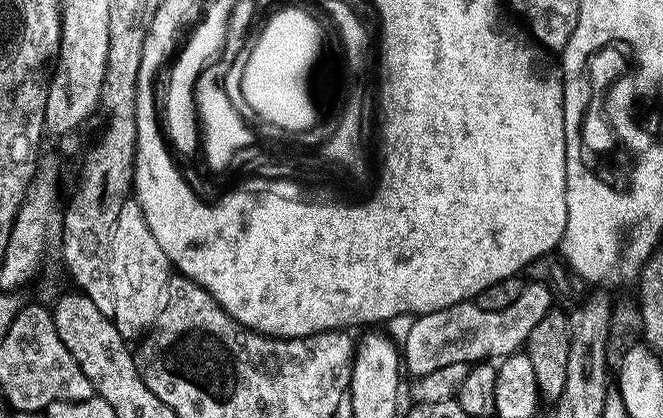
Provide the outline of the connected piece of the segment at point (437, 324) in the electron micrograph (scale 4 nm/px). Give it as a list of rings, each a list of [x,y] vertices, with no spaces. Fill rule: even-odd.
[[[535,282],[525,283],[522,294],[515,300],[514,306],[506,306],[506,310],[478,310],[474,302],[455,304],[446,310],[426,312],[423,316],[413,319],[410,334],[402,343],[402,364],[405,369],[413,372],[413,377],[419,378],[438,370],[442,366],[454,366],[455,364],[473,365],[477,362],[488,362],[493,358],[503,358],[521,351],[527,345],[530,330],[546,318],[546,314],[553,311],[554,293],[551,288]]]

